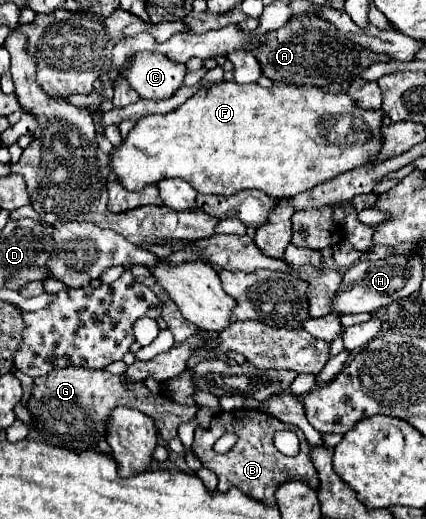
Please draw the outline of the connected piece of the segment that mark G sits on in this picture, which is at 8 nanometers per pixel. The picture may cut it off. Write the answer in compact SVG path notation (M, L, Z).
M84 367L56 369L46 377L38 377L34 383L36 387L28 403L34 431L38 431L46 443L72 451L96 449L98 441L106 439L108 415L116 407L130 407L148 413L148 417L152 417L156 423L158 437L166 443L174 439L178 435L178 427L192 421L200 409L198 405L180 405L164 393L152 393L144 383L132 383L128 389L124 385L124 375L92 371Z

